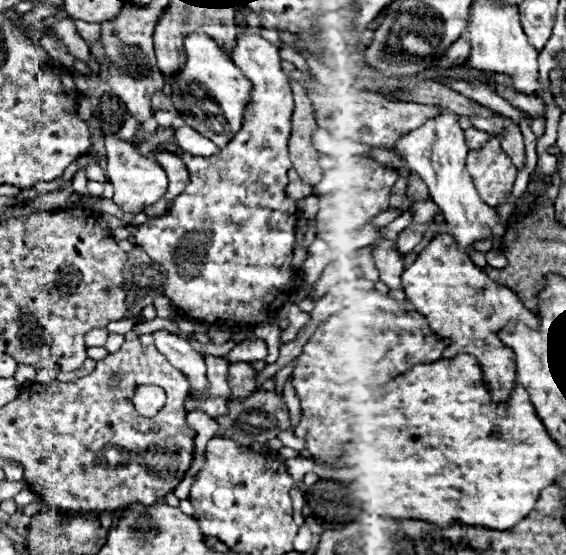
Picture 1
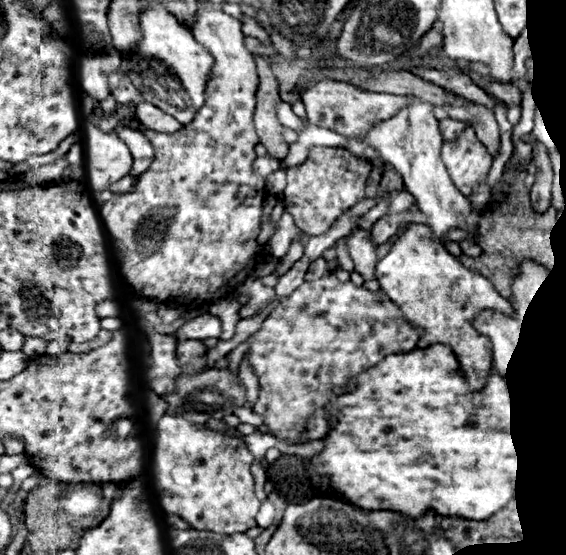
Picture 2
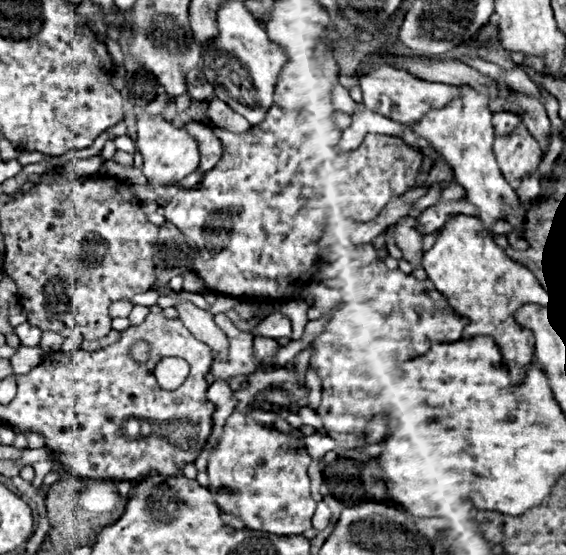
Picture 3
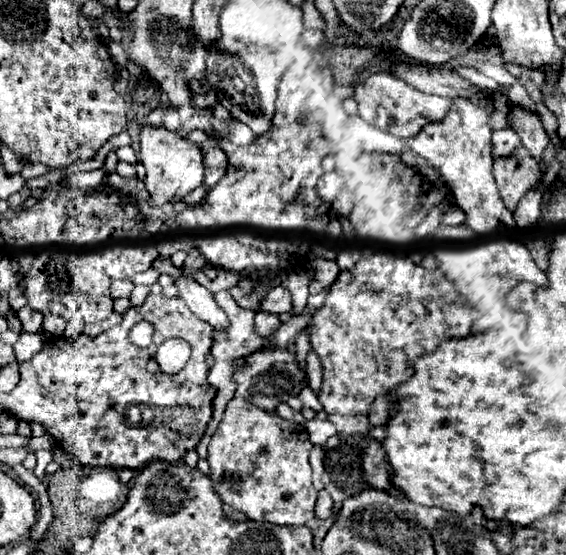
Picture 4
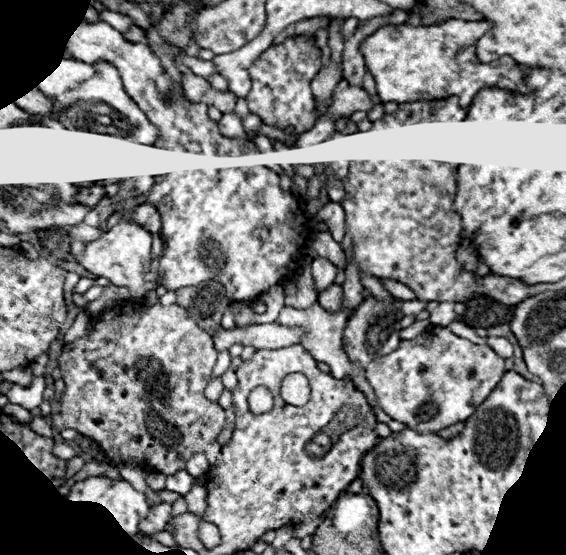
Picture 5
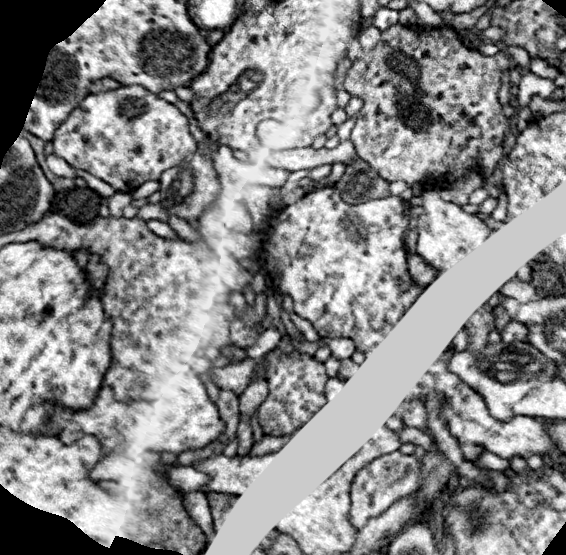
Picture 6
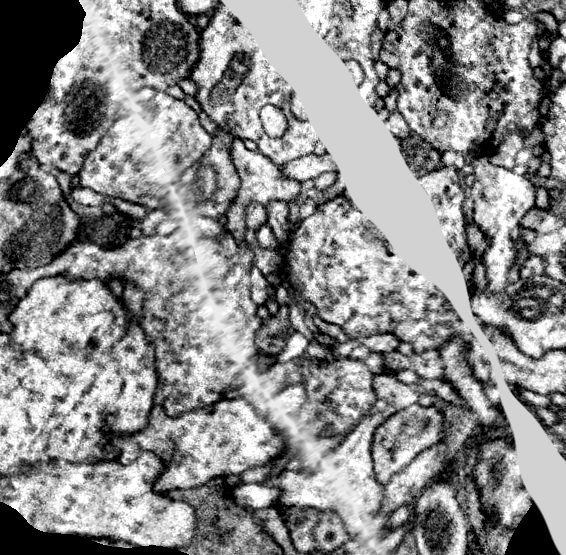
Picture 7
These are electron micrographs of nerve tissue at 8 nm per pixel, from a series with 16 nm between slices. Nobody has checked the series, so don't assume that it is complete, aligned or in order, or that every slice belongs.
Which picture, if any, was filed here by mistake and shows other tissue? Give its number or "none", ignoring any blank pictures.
none

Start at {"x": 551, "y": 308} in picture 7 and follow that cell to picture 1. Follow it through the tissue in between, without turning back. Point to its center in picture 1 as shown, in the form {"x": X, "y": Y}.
{"x": 210, "y": 93}

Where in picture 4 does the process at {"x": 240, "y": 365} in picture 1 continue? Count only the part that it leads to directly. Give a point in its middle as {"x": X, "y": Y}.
{"x": 266, "y": 324}

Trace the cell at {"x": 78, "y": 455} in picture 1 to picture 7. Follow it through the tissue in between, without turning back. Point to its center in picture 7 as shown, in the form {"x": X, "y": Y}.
{"x": 331, "y": 0}

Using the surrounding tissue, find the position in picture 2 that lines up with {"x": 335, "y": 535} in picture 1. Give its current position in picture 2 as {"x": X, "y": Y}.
{"x": 298, "y": 511}

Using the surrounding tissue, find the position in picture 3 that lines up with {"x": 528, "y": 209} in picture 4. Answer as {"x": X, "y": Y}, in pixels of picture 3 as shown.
{"x": 530, "y": 184}

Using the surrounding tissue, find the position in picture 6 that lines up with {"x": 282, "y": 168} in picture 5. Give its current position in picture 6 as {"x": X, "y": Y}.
{"x": 292, "y": 321}

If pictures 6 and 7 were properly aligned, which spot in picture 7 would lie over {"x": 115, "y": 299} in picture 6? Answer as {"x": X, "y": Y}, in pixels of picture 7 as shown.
{"x": 154, "y": 320}

